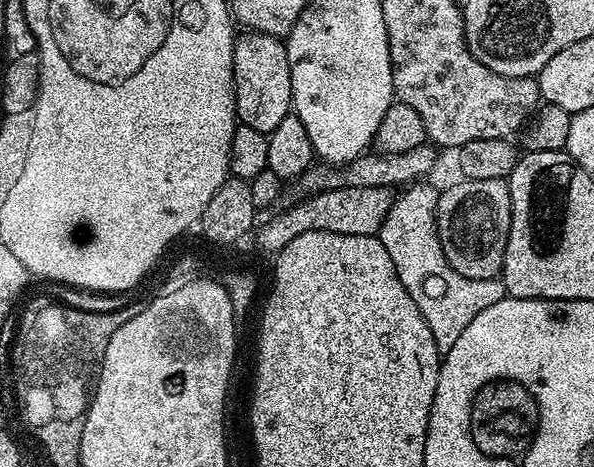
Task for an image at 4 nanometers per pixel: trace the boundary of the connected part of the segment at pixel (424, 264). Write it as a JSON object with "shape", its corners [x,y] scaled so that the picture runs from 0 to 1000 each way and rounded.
{"shape":[[[717,394],[685,396],[665,422],[633,507],[643,516],[646,531],[653,531],[653,548],[660,548],[660,565],[667,565],[673,608],[680,608],[680,617],[687,617],[687,634],[700,642],[700,660],[707,660],[707,677],[714,677],[714,694],[721,694],[727,728],[734,728],[739,752],[747,754],[768,737],[768,719],[776,719],[800,677],[808,677],[815,660],[854,636],[854,627],[852,612],[838,595],[795,600],[788,591],[774,591],[774,582],[754,565],[754,548],[747,548],[737,503],[739,409],[710,396]]]}

